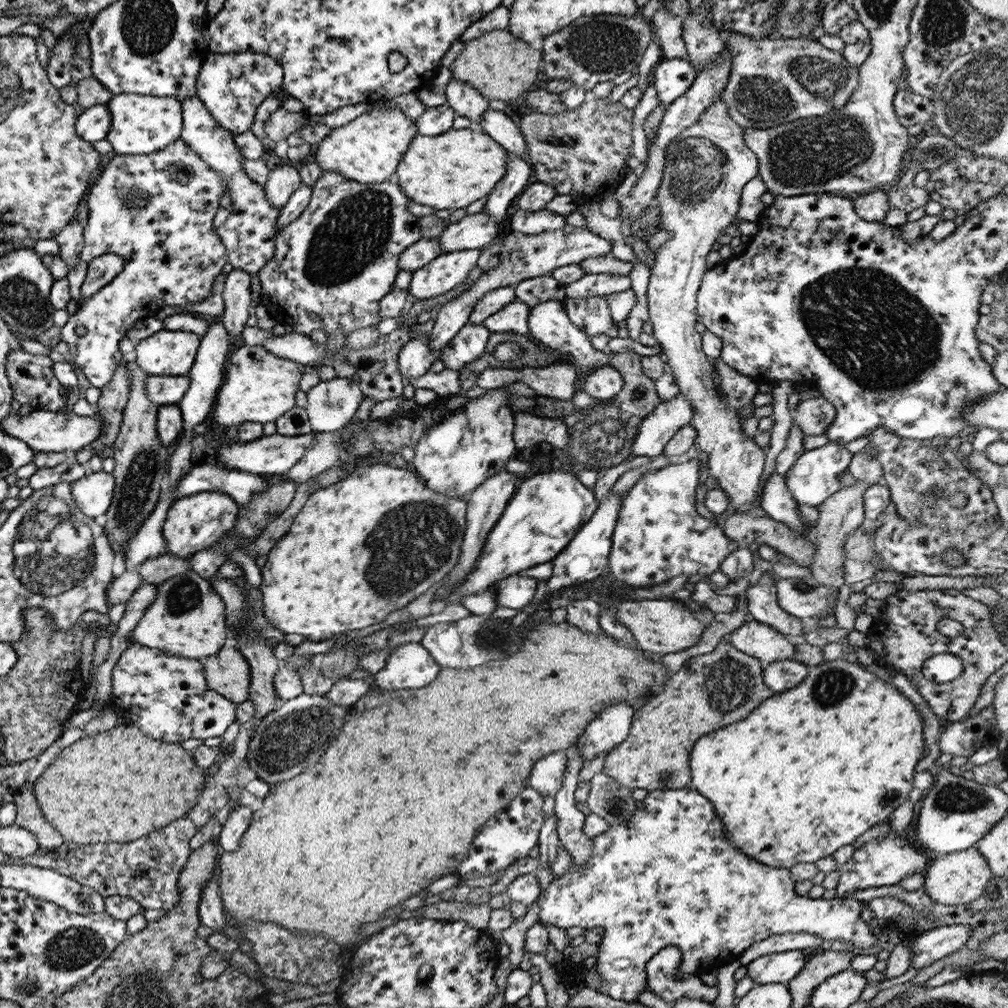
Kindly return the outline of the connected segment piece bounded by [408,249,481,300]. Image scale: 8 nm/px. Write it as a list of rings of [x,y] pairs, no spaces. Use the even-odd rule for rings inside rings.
[[[481,249],[442,253],[412,274],[409,294],[417,300],[440,296],[466,282]]]

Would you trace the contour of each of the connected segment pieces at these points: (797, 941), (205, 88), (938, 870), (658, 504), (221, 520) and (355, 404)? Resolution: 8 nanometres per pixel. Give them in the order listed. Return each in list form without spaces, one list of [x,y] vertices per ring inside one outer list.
[[[790,932],[772,935],[763,941],[754,943],[736,958],[740,965],[750,964],[755,958],[762,955],[786,952],[788,950],[816,949],[823,943],[823,938],[807,932]]]
[[[217,52],[208,53],[202,61],[200,72],[197,76],[197,97],[204,103],[208,112],[214,117],[220,126],[226,131],[232,132],[232,135],[240,135],[252,129],[255,121],[257,108],[266,100],[273,92],[283,88],[283,68],[267,54],[255,52],[239,52],[224,53]]]
[[[976,845],[960,850],[960,852],[943,854],[934,857],[927,867],[924,892],[932,898],[932,902],[943,905],[961,905],[984,896],[986,883],[991,879],[992,871],[984,855]]]
[[[698,460],[668,465],[654,470],[647,470],[638,479],[638,482],[625,494],[619,517],[613,532],[611,551],[609,554],[608,570],[618,580],[629,584],[630,587],[648,588],[667,582],[674,576],[686,574],[703,574],[710,576],[719,570],[720,563],[734,550],[740,548],[739,544],[730,540],[721,525],[710,519],[705,519],[696,511],[696,488],[698,488]]]
[[[202,491],[175,500],[163,524],[163,537],[169,554],[188,559],[215,542],[222,542],[229,530],[235,530],[239,511],[236,501],[229,494],[218,491]]]
[[[352,377],[320,381],[307,392],[306,411],[313,432],[332,432],[350,424],[366,395]]]

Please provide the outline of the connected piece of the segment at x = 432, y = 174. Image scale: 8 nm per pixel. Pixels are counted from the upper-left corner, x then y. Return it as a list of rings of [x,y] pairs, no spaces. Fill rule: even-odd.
[[[452,129],[440,136],[423,136],[418,134],[410,142],[406,154],[402,156],[402,162],[398,164],[394,180],[402,186],[402,193],[415,204],[439,210],[456,210],[467,208],[472,202],[477,202],[480,198],[486,198],[494,190],[494,186],[501,181],[506,174],[506,164],[508,164],[508,152],[500,144],[494,141],[486,132],[475,129]]]

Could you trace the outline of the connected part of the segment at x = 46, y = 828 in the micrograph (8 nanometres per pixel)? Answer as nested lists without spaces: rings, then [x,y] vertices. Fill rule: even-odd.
[[[28,782],[14,794],[17,813],[15,824],[31,832],[40,847],[56,850],[65,838],[45,819],[34,796],[33,782]]]

